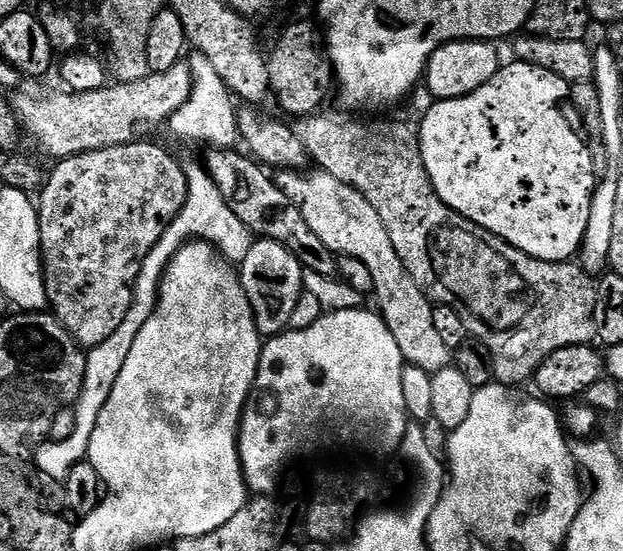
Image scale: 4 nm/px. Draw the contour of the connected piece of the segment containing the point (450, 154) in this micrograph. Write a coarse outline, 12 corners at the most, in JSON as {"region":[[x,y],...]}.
{"region":[[510,62],[417,129],[438,197],[544,262],[581,253],[571,85]]}

